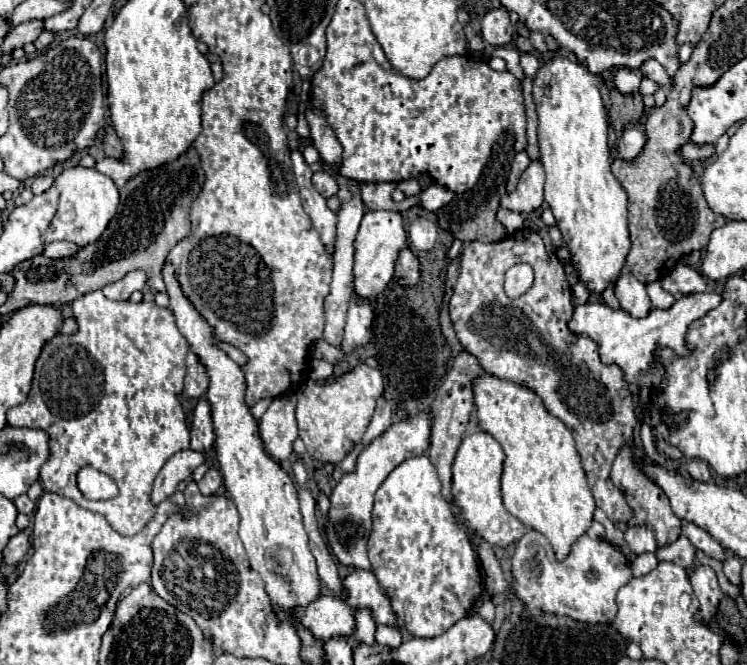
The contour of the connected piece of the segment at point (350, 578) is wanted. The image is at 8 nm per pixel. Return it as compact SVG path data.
M352 571L350 575L344 577L342 585L344 585L344 595L350 607L370 609L376 623L396 625L390 601L384 595L372 571Z

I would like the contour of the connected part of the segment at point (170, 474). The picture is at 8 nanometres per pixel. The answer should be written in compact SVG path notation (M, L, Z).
M184 449L180 453L172 455L154 481L152 501L160 503L160 501L168 499L176 491L178 483L186 481L192 475L192 471L198 465L202 465L206 459L208 459L208 453L196 453L192 449Z

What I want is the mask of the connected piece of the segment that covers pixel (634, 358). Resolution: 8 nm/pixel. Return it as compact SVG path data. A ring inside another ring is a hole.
M698 293L698 295L684 295L680 297L668 311L652 309L644 319L634 319L626 311L614 311L604 303L586 303L574 309L572 321L568 321L568 329L576 335L586 335L592 341L598 341L600 359L606 365L618 365L624 371L624 381L634 385L648 385L658 387L664 375L664 369L658 365L658 355L652 355L656 349L672 347L678 355L688 355L684 335L688 325L702 317L706 311L714 309L722 301L720 293Z

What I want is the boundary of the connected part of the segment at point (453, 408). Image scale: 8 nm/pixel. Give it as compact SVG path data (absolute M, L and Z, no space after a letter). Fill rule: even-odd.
M460 351L450 367L450 371L446 373L444 381L440 383L438 387L438 395L432 403L432 413L434 413L434 423L432 423L432 437L430 437L430 449L428 449L428 457L432 461L432 465L436 467L438 471L438 477L442 481L442 495L444 499L450 503L450 509L454 513L454 517L462 521L460 517L460 507L454 505L452 501L452 463L454 463L454 457L456 457L456 451L462 443L462 437L464 437L464 431L466 431L466 425L468 425L468 419L470 419L470 413L474 409L474 393L472 393L472 379L480 377L484 373L482 365L476 361L476 357L468 351Z

